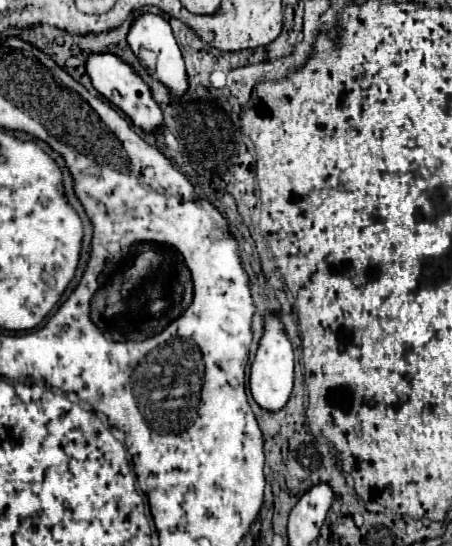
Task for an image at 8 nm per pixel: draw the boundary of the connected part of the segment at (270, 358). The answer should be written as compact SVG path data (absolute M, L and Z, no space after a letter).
M268 314L264 318L264 332L258 342L258 350L250 368L250 390L254 400L264 410L280 410L290 398L292 392L292 378L294 378L294 350L286 336L284 324L280 322L278 314Z

